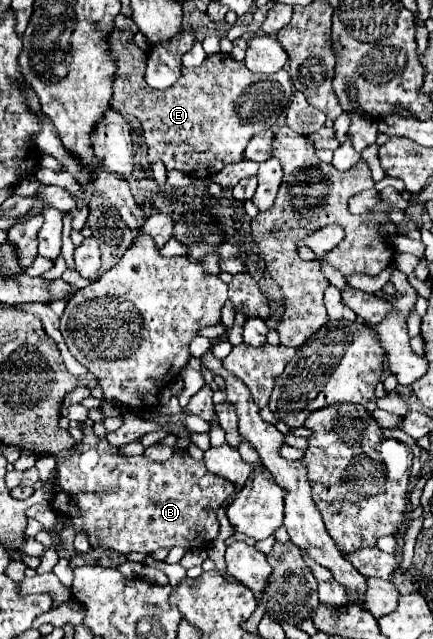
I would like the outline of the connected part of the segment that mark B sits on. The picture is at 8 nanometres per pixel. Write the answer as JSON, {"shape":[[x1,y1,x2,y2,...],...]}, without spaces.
{"shape":[[91,428,85,430,85,438,77,452,61,462,57,462,57,482,55,482,55,498,51,500,53,510,63,520,69,520,77,532,87,532,91,546,103,544,109,550,127,554,127,552,143,552,151,554,157,548,173,548,183,546,191,548,207,548,211,540,217,538,219,522,217,508,225,502,225,498,235,490,235,486,205,468,203,462,193,460,187,452,175,452,165,462,151,462,145,456,119,456,117,448,105,448,107,440,99,440]]}

